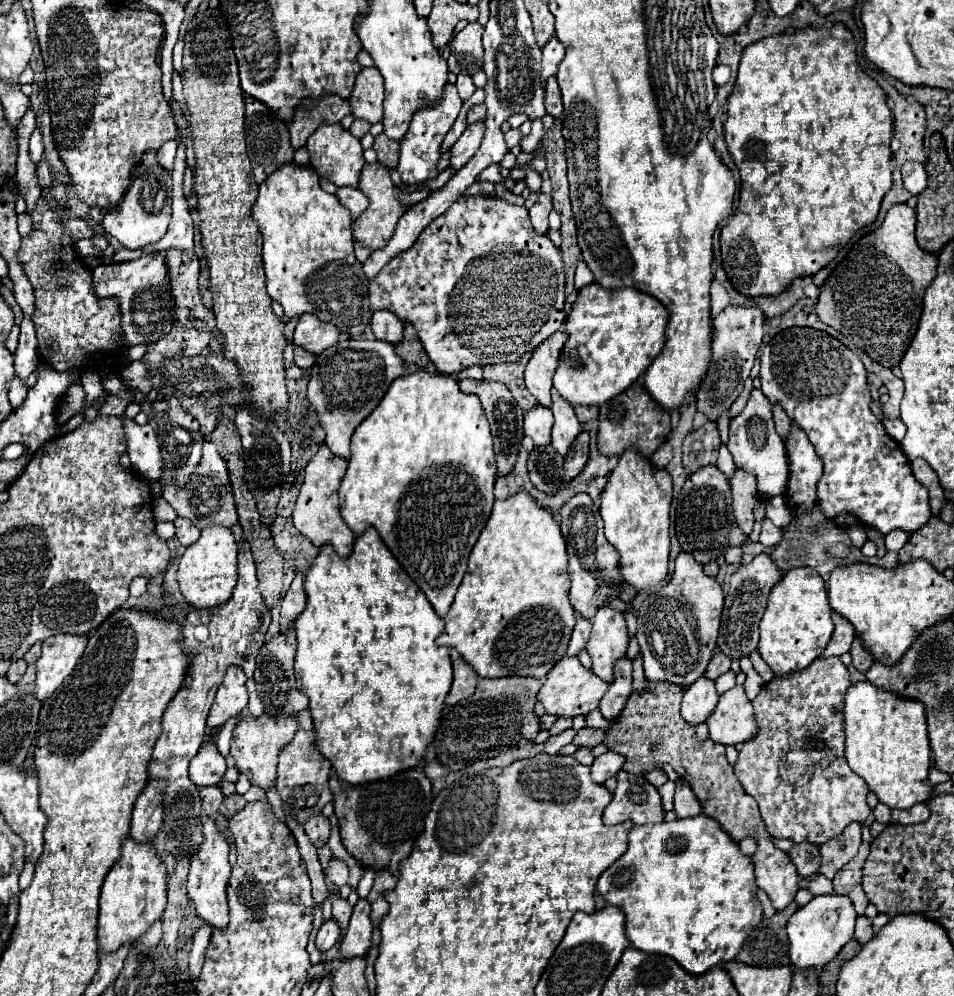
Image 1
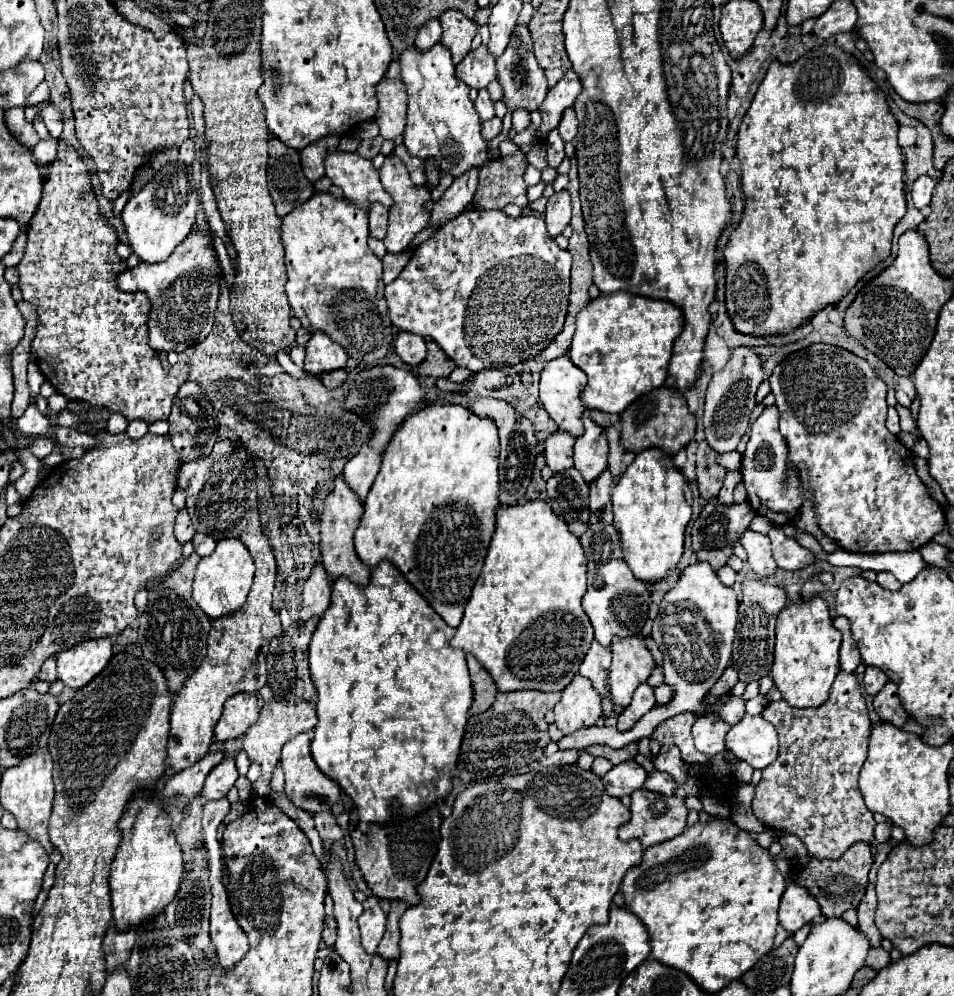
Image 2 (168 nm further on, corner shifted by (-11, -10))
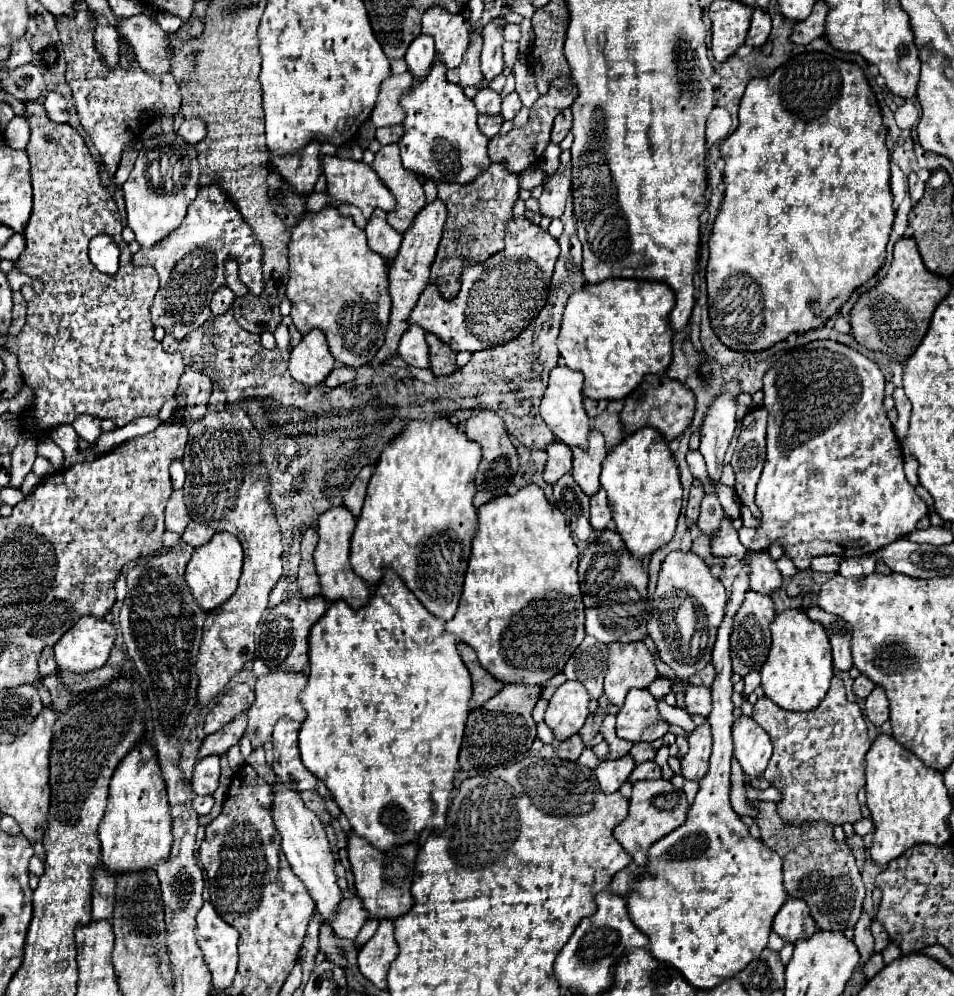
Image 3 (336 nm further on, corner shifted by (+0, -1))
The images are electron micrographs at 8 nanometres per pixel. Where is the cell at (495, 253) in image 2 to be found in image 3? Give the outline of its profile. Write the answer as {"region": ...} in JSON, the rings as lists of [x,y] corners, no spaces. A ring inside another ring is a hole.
{"region":[[[515,217],[507,225],[505,249],[475,267],[467,265],[461,277],[461,291],[451,301],[445,301],[433,285],[427,285],[409,317],[409,323],[437,335],[455,353],[475,353],[489,349],[491,345],[507,343],[529,327],[535,315],[543,309],[557,257],[559,245],[547,231],[523,217]]]}

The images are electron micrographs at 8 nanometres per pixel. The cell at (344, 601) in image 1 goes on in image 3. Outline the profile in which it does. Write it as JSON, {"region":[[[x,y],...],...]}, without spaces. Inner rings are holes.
{"region":[[[387,569],[381,583],[375,587],[375,593],[373,593],[367,607],[351,609],[349,605],[345,605],[345,601],[337,601],[313,625],[311,637],[309,637],[309,665],[311,665],[309,681],[307,681],[307,687],[299,695],[301,705],[307,711],[307,719],[299,731],[301,759],[307,765],[307,769],[327,785],[331,799],[339,805],[341,813],[347,817],[353,831],[359,837],[367,839],[373,847],[385,849],[385,851],[389,851],[397,845],[407,845],[407,843],[417,841],[425,829],[441,835],[445,831],[447,811],[451,805],[449,799],[451,799],[451,791],[455,787],[453,781],[455,781],[455,773],[457,773],[457,759],[459,759],[459,749],[463,743],[463,731],[465,731],[467,715],[471,713],[471,709],[469,709],[471,677],[469,677],[469,671],[465,669],[465,665],[457,653],[455,635],[445,631],[445,621],[431,615],[421,605],[421,601],[405,587],[401,577],[395,571]]]}

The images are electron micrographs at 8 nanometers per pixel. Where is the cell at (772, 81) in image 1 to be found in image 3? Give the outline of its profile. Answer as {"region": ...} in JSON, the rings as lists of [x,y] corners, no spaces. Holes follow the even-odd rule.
{"region":[[[801,53],[779,67],[771,77],[749,81],[739,105],[739,127],[719,147],[719,153],[725,161],[723,181],[727,191],[709,239],[709,319],[715,335],[725,347],[733,351],[757,353],[773,347],[779,341],[785,341],[791,333],[807,333],[823,327],[827,319],[839,313],[841,305],[851,297],[851,293],[867,283],[885,265],[885,249],[895,219],[893,197],[889,189],[889,151],[885,147],[885,135],[887,131],[883,127],[881,109],[865,79],[865,73],[857,65],[835,61],[827,53]]]}

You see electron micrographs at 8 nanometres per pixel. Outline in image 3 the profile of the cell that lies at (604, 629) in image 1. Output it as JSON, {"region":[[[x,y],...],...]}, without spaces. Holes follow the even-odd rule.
{"region":[[[643,641],[609,645],[605,695],[611,705],[621,707],[629,689],[647,689],[657,677],[655,659]]]}

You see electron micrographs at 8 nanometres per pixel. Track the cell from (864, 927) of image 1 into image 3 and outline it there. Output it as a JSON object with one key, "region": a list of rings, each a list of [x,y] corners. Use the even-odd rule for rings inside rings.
{"region":[[[875,953],[875,955],[865,963],[863,973],[865,973],[865,977],[867,977],[867,979],[871,979],[871,977],[873,977],[873,975],[877,975],[883,967],[885,967],[885,963],[883,963],[883,955],[881,955],[881,953]]]}

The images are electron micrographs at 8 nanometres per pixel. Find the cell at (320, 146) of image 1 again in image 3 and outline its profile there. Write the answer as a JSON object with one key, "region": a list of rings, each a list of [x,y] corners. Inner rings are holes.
{"region":[[[325,157],[323,159],[323,171],[325,171],[325,177],[327,177],[327,193],[341,203],[349,203],[349,205],[359,207],[367,219],[373,215],[375,209],[383,209],[385,213],[395,209],[395,197],[383,185],[383,181],[379,181],[377,173],[369,165],[357,163],[357,161],[351,161],[351,159]]]}

